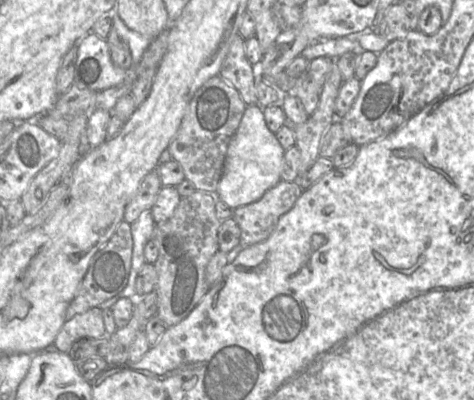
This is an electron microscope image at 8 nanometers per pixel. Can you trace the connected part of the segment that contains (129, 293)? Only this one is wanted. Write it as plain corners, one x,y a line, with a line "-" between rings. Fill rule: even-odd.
151,210
143,211
139,217
130,224
130,228
133,240
133,250
128,283
118,295
108,299
99,306
102,310
111,309
120,298
137,299
135,288
136,278
145,262
144,247
152,238
155,228

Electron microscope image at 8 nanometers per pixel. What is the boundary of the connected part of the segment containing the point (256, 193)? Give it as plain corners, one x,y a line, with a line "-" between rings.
258,104
247,105
240,124
231,138
216,197
231,209
259,200
264,193
281,180
285,150
265,122
263,108

